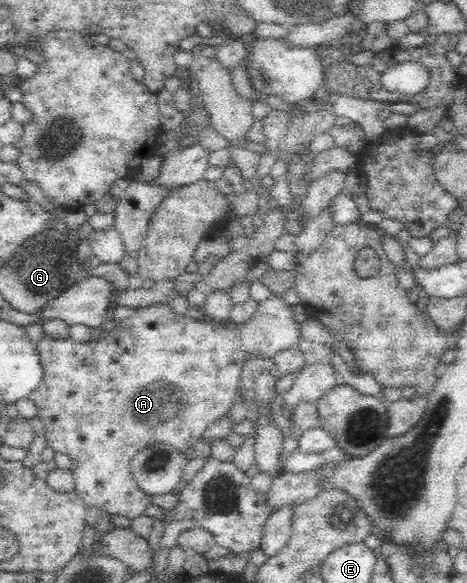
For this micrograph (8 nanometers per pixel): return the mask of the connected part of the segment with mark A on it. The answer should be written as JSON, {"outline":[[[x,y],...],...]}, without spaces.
{"outline":[[[279,295],[264,298],[264,300],[256,304],[254,314],[246,322],[240,322],[240,324],[234,322],[230,326],[222,326],[215,321],[210,321],[208,318],[192,319],[186,314],[176,314],[172,312],[170,302],[152,304],[136,309],[136,312],[130,318],[116,322],[116,327],[110,332],[105,332],[103,338],[98,340],[76,342],[70,338],[53,338],[45,333],[38,342],[33,342],[33,347],[42,367],[43,379],[41,384],[29,394],[28,398],[36,405],[37,415],[43,421],[45,427],[43,436],[47,442],[47,447],[52,448],[56,453],[67,455],[72,460],[70,470],[75,481],[75,491],[80,494],[85,505],[93,506],[93,508],[96,506],[111,515],[136,519],[138,516],[142,516],[147,507],[150,506],[150,496],[142,492],[134,483],[130,466],[132,458],[141,449],[156,446],[157,444],[173,447],[176,451],[184,454],[190,449],[195,449],[196,444],[202,440],[202,436],[209,426],[219,420],[221,416],[225,416],[228,410],[232,408],[237,394],[236,378],[240,376],[246,360],[248,358],[271,359],[278,352],[298,345],[301,339],[302,323],[296,322],[294,312],[292,312],[292,305],[286,304],[284,298]]]}

